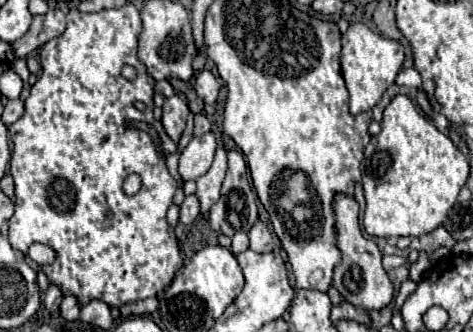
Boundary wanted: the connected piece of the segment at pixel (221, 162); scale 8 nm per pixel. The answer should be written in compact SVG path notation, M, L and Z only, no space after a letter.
M217 149L211 169L203 177L197 179L195 195L199 199L203 215L207 215L209 207L219 201L219 191L221 191L221 181L225 177L225 169L227 169L227 151L225 149Z

